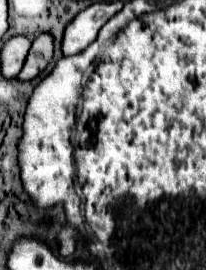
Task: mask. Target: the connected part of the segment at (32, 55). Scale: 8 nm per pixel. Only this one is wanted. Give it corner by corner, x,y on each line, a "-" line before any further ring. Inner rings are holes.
40,33
32,43
32,49
26,57
26,63
24,63
18,79
30,81
36,75
40,75
52,61
52,55
54,55
54,37
50,33

